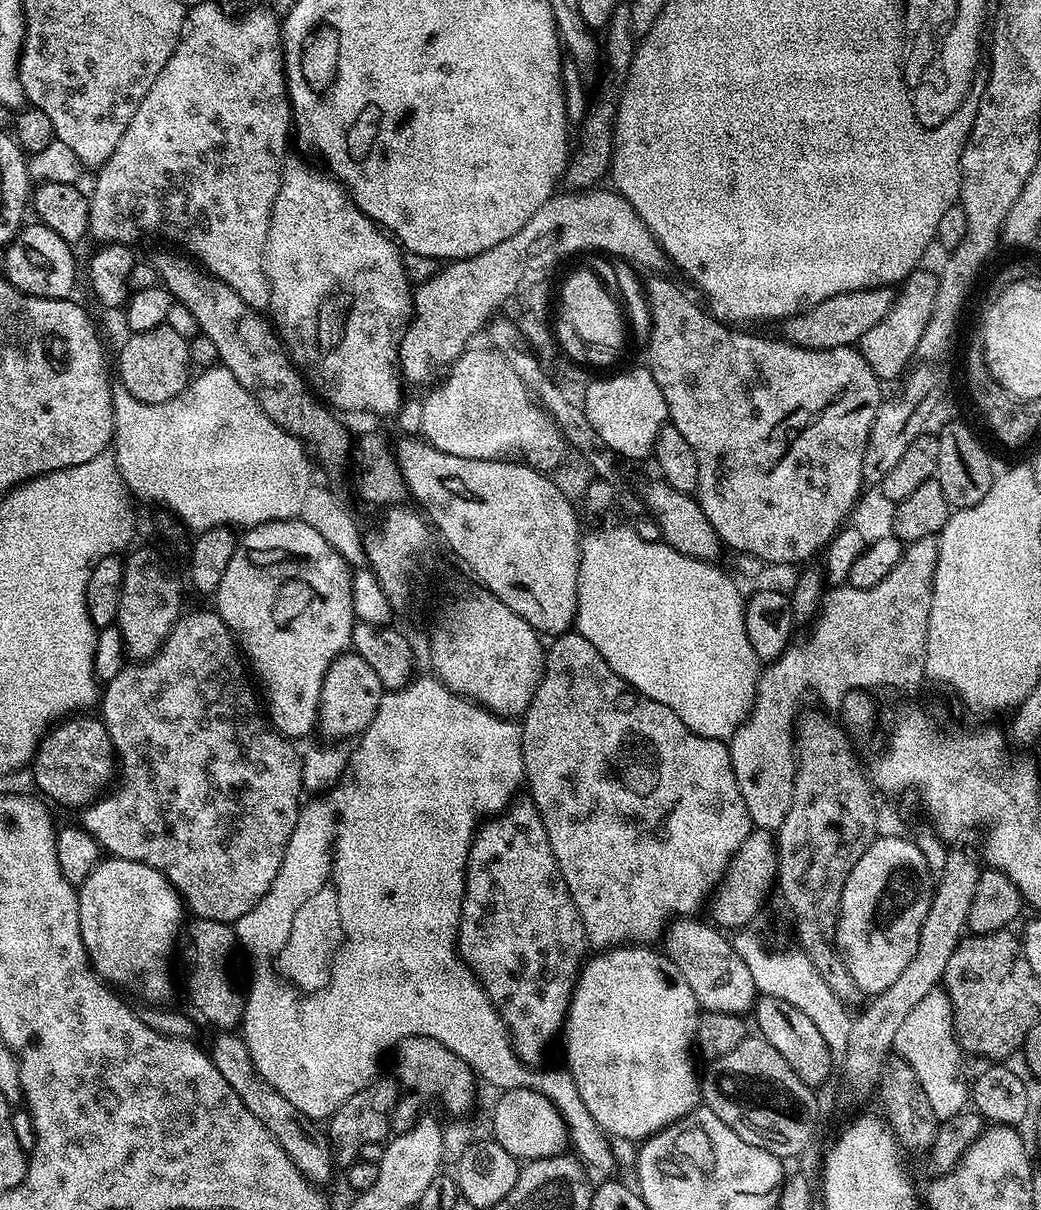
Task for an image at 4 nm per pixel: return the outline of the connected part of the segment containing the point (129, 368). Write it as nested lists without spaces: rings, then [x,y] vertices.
[[[160,324],[154,330],[133,332],[127,338],[129,340],[121,346],[116,360],[114,356],[114,372],[118,383],[126,386],[126,390],[130,390],[138,402],[161,404],[172,400],[188,387],[194,365],[188,349],[189,341],[182,338],[182,334],[170,330],[168,324]]]

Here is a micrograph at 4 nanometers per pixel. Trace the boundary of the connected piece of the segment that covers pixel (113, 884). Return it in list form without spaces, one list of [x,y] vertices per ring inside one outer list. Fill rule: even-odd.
[[[104,858],[79,885],[78,895],[80,933],[92,971],[109,985],[133,992],[133,997],[166,1001],[172,992],[172,947],[177,947],[186,916],[176,887],[154,866]]]

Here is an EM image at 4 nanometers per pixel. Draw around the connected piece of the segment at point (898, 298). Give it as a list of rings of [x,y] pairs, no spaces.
[[[912,272],[899,285],[886,318],[882,318],[882,322],[870,326],[870,330],[862,334],[858,345],[860,353],[862,358],[866,358],[866,362],[870,362],[870,370],[874,370],[880,381],[888,382],[895,376],[900,378],[905,375],[909,367],[908,362],[916,356],[916,347],[922,340],[926,324],[934,314],[934,298],[937,297],[937,291],[938,282],[933,272]]]

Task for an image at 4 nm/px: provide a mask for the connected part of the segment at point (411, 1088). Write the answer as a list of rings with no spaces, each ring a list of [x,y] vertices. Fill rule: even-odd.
[[[408,1036],[396,1045],[395,1056],[394,1076],[405,1093],[421,1092],[424,1096],[438,1095],[452,1114],[464,1114],[464,1111],[475,1102],[476,1084],[478,1085],[476,1073],[458,1054],[454,1054],[454,1050],[442,1046],[442,1042],[425,1036]]]

